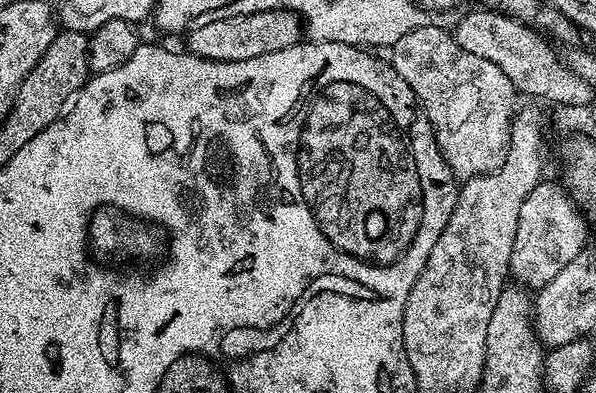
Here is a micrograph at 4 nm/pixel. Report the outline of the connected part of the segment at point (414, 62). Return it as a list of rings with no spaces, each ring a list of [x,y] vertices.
[[[436,25],[420,27],[407,33],[407,37],[399,37],[391,55],[395,73],[411,85],[419,106],[425,110],[425,116],[433,126],[435,141],[454,177],[459,181],[473,179],[503,165],[515,114],[513,98],[518,98],[519,92],[513,88],[511,81],[507,81],[507,73],[503,73],[499,65],[491,65],[491,61],[475,57],[475,53],[467,53],[467,49],[461,49],[448,30],[444,31]]]

